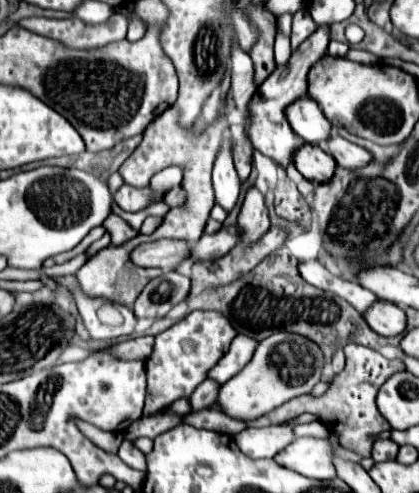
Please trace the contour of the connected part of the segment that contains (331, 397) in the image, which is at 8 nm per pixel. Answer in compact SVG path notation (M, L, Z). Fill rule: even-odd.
M349 343L345 345L345 369L341 373L337 373L331 379L329 389L325 391L325 395L313 399L313 397L295 397L291 401L287 401L283 407L275 409L275 413L267 413L255 421L249 421L249 427L265 427L265 425L279 425L283 421L289 421L301 413L313 413L319 417L321 423L325 423L325 427L335 433L339 437L339 445L361 455L363 459L371 455L371 445L375 441L375 437L383 431L389 431L389 423L381 417L381 413L377 411L375 405L375 397L379 387L397 371L403 371L403 363L399 361L391 361L387 357L383 357L381 353L363 347L363 345L355 345Z

